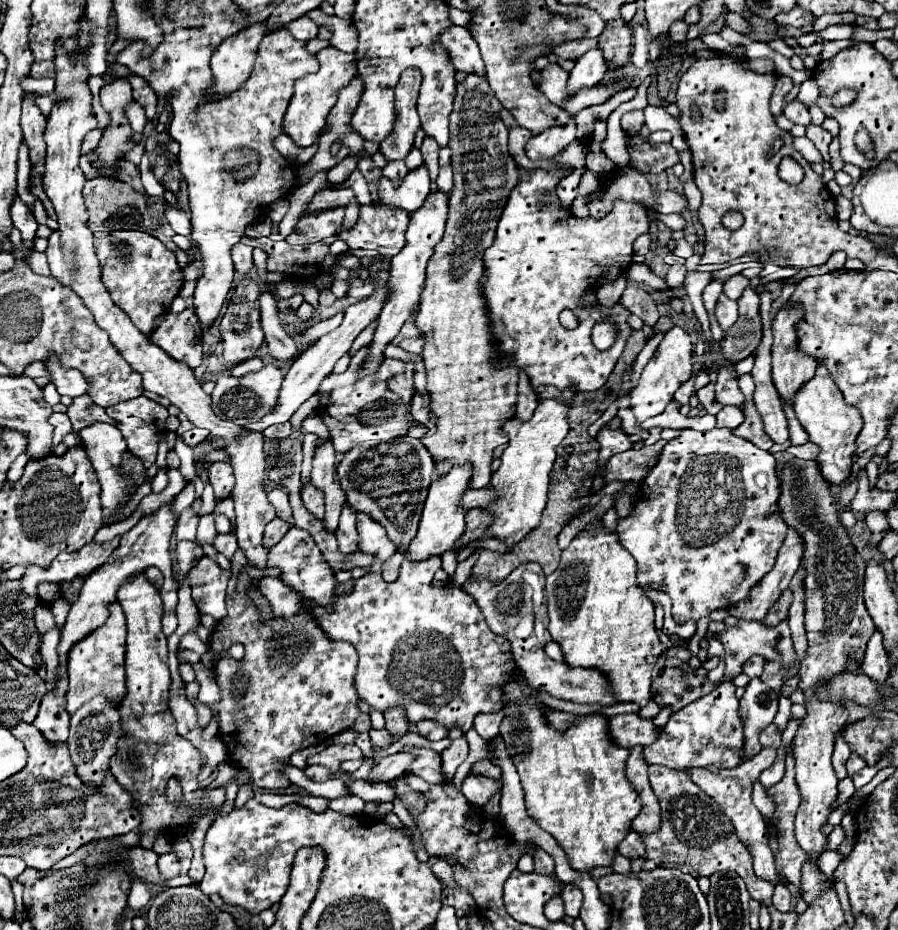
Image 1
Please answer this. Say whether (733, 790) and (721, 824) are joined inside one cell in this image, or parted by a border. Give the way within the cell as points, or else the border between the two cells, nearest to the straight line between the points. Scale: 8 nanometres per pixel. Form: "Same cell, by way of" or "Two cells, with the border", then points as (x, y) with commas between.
Two cells, with the border (704, 791), (721, 806), (723, 813), (726, 813), (727, 817), (731, 818), (737, 832), (737, 837), (743, 842)

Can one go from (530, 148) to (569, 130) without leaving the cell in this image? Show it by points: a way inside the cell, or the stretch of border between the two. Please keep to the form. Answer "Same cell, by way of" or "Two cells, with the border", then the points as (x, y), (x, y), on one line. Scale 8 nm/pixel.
Same cell, by way of (541, 146)

